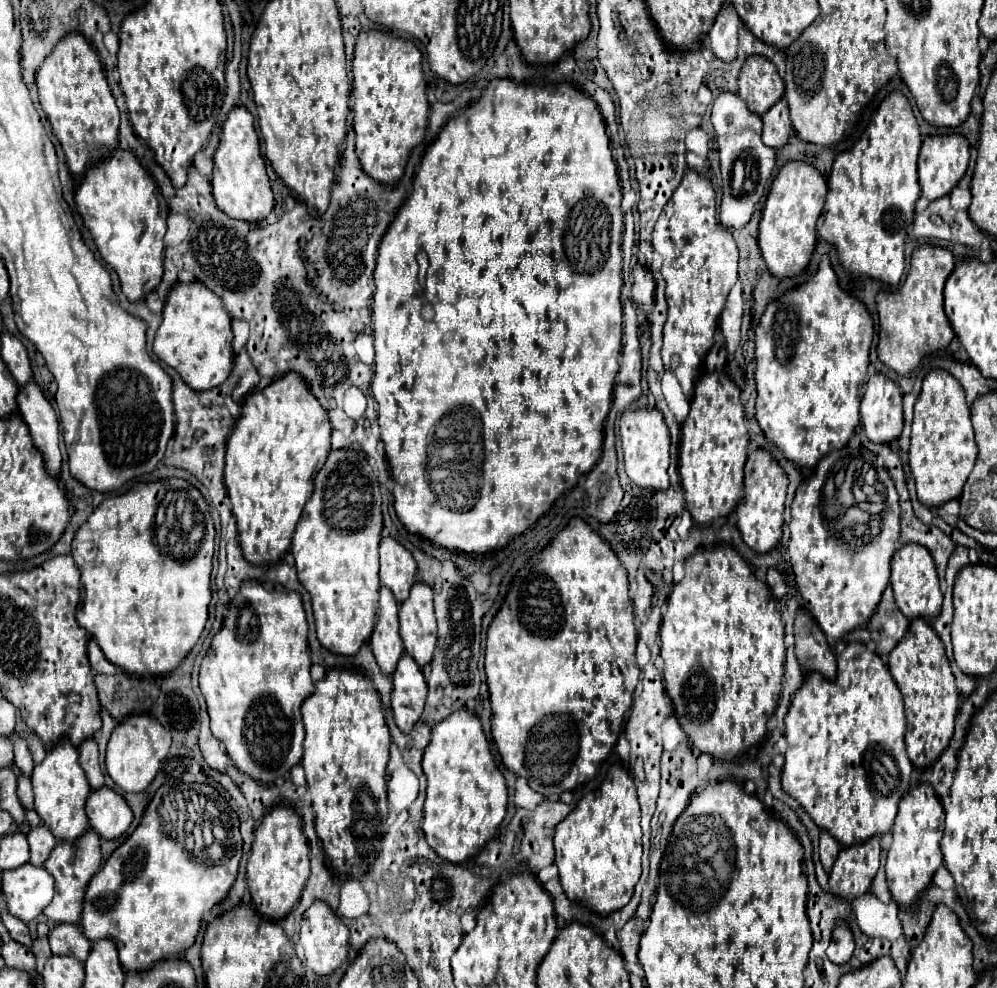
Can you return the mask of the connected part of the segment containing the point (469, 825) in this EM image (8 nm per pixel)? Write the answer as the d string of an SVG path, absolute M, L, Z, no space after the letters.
M461 708L441 722L437 722L431 730L431 740L423 752L423 774L427 778L427 794L423 808L423 832L429 846L449 862L463 862L485 846L487 840L493 838L503 816L507 812L507 786L505 778L499 772L493 754L489 750L489 742L485 738L481 720L477 714Z

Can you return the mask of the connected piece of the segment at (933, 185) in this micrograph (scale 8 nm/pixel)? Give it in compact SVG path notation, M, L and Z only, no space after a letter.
M935 134L925 136L919 154L919 186L921 196L927 200L941 198L953 190L953 186L963 178L969 164L969 142L963 134Z

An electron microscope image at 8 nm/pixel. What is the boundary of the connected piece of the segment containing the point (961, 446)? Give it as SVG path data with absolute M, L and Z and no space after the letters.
M931 370L925 376L921 394L915 402L915 418L913 418L911 448L909 448L909 468L911 468L911 474L917 482L919 500L925 506L935 508L939 504L949 502L951 498L959 498L963 484L965 484L965 480L975 464L975 458L977 458L977 446L973 440L973 426L971 426L971 418L969 418L969 406L965 402L965 392L963 392L961 384L957 382L957 378L953 378L949 372Z

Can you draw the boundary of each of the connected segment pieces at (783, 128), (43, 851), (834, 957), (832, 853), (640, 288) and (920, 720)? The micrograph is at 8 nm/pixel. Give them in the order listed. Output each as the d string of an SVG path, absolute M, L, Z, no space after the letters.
M781 98L767 114L761 116L763 120L763 142L771 148L781 148L789 134L791 134L791 118L787 100Z
M41 824L41 826L31 828L31 832L27 834L27 842L29 842L29 848L31 848L31 860L29 862L43 866L49 852L57 844L57 838L49 832L49 828L45 824Z
M837 922L831 934L831 944L827 948L827 958L833 964L845 964L851 960L853 956L853 948L855 948L855 940L853 940L853 932L849 930L849 926L845 922Z
M823 830L823 832L821 832L819 854L821 854L821 864L823 864L825 872L829 872L829 870L831 870L831 866L833 866L833 862L835 862L835 858L837 858L837 854L839 854L839 850L841 850L841 844L839 844L833 836L829 836L829 832L827 832L827 830Z
M635 266L633 270L633 288L631 288L631 296L633 296L633 302L641 308L653 304L653 294L655 294L655 280L653 280L653 274L643 268L643 266Z
M923 618L911 620L905 636L889 654L887 666L905 700L907 756L913 766L927 768L947 748L959 710L959 690L955 686L955 678L949 668L941 638L933 630L933 626L927 624Z

